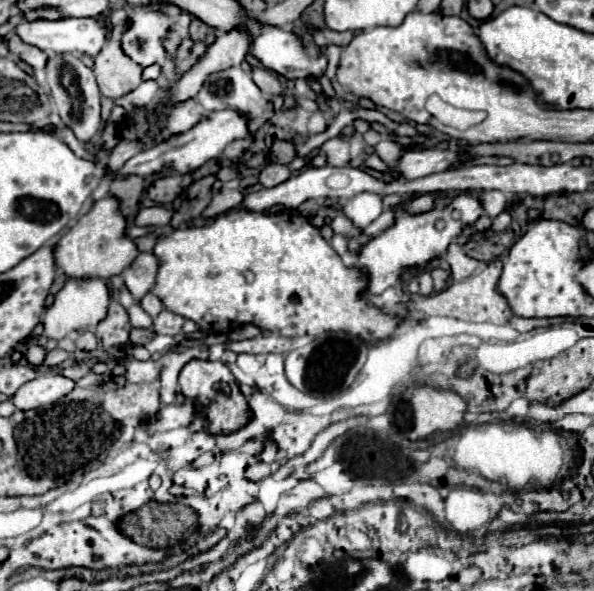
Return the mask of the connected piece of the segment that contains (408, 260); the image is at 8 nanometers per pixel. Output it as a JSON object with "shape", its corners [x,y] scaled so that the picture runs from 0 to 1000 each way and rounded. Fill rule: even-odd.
{"shape":[[[778,327],[761,333],[758,347],[741,350],[731,347],[721,360],[710,364],[690,364],[684,357],[667,360],[667,377],[650,387],[643,398],[630,401],[620,415],[609,418],[603,431],[603,448],[623,459],[623,499],[640,499],[646,489],[667,482],[673,475],[673,462],[680,455],[697,455],[697,452],[714,452],[724,438],[741,435],[751,428],[761,401],[768,401],[781,381],[798,377],[811,364],[811,347],[801,330]],[[761,357],[778,357],[778,371],[761,367]]]}

